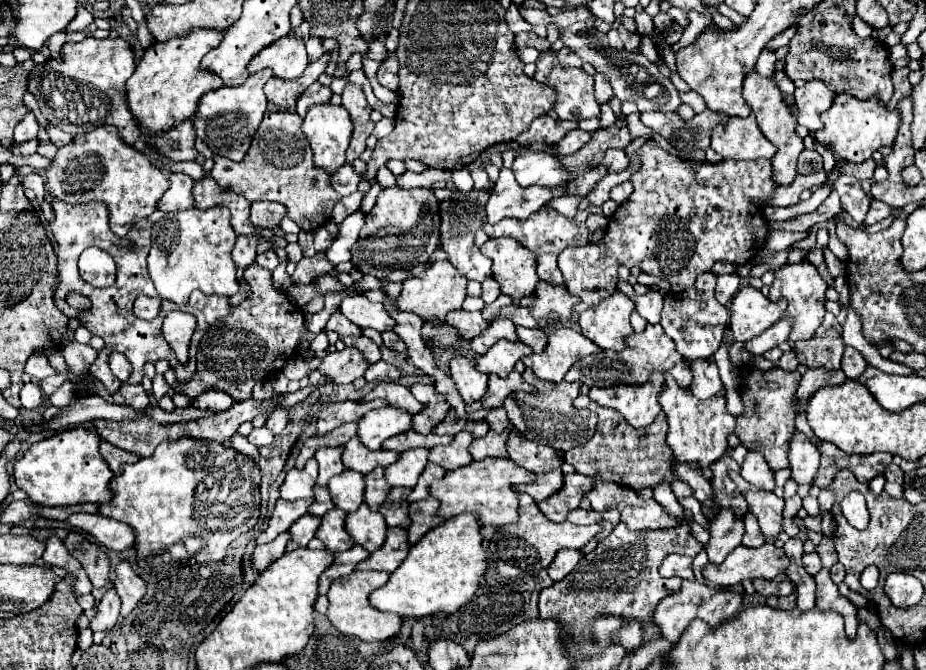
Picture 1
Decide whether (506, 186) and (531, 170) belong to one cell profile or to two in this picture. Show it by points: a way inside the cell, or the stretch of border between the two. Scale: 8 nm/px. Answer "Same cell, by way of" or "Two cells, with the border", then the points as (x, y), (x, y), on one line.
Two cells, with the border (511, 169), (514, 171), (514, 176), (515, 179), (518, 181), (518, 184), (520, 184), (520, 186), (523, 187), (558, 187), (566, 185)

